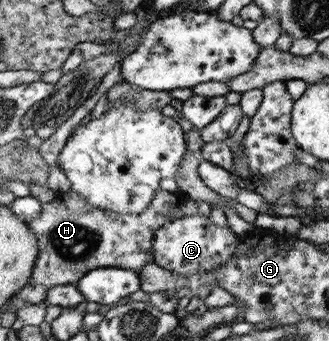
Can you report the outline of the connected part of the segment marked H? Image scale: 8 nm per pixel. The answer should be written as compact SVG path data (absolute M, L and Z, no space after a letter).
M160 188L155 193L150 207L142 213L118 213L111 212L88 203L79 193L67 191L63 196L54 198L51 202L41 205L41 213L37 218L32 218L27 222L34 230L35 236L39 242L39 257L35 261L34 271L30 277L30 283L26 284L17 297L34 305L46 307L45 297L50 289L59 285L75 284L82 279L88 272L98 268L116 267L120 269L129 269L138 271L144 264L151 264L154 261L154 235L164 224L171 223L175 219L184 216L210 216L210 203L206 201L192 201L182 199L174 192L164 191Z

